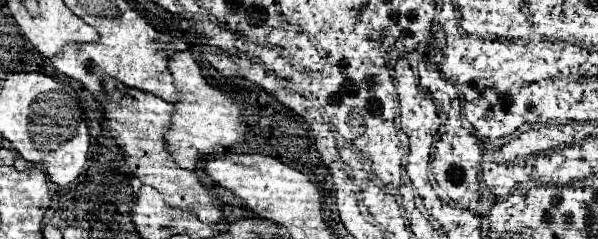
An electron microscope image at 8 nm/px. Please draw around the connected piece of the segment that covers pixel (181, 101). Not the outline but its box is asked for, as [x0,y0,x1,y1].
[166,50,246,170]

